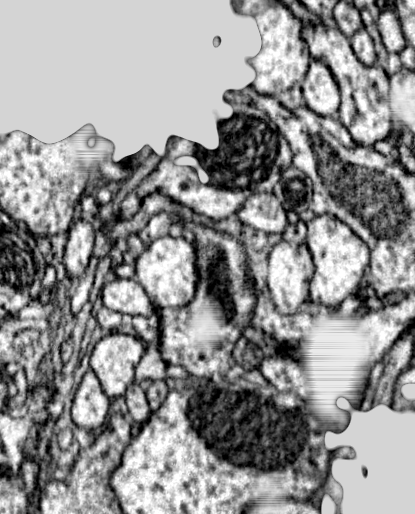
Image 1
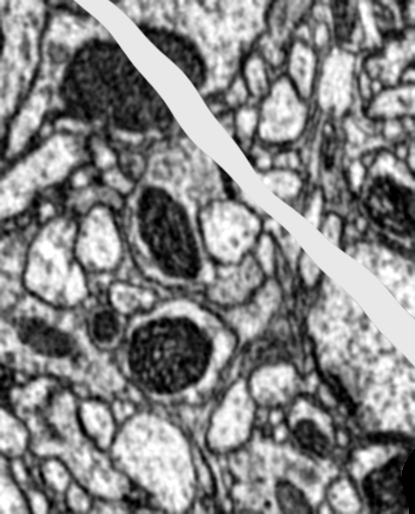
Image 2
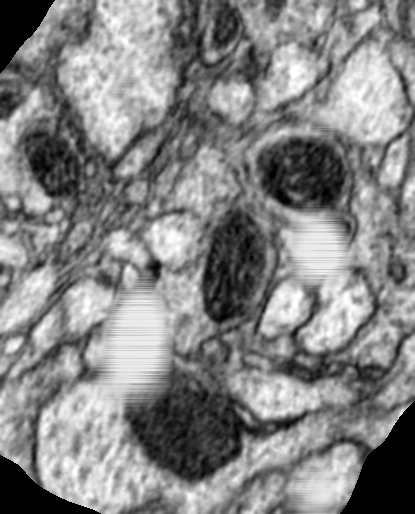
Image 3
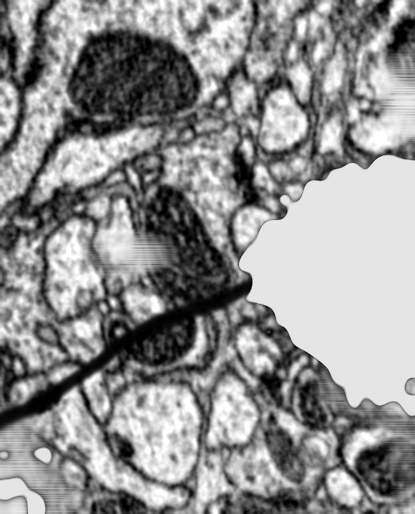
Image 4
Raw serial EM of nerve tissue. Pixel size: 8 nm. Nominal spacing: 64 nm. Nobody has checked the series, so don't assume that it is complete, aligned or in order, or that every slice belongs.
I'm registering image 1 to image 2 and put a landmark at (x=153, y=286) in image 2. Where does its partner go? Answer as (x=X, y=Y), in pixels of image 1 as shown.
(x=244, y=226)

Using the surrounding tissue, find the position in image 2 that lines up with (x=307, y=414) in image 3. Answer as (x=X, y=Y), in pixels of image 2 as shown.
(x=22, y=163)

